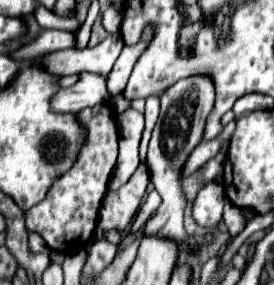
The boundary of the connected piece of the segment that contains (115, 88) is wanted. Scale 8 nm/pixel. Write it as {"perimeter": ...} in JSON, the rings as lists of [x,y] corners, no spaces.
{"perimeter":[[[147,25],[145,31],[143,31],[142,38],[137,45],[125,45],[119,59],[115,61],[115,67],[113,71],[109,73],[107,77],[107,91],[111,97],[117,97],[123,93],[125,89],[129,76],[131,75],[131,69],[135,65],[135,61],[139,59],[139,55],[145,51],[149,45],[154,34],[153,25]]]}

